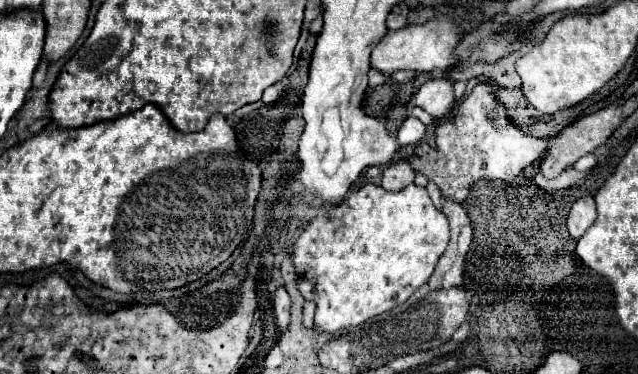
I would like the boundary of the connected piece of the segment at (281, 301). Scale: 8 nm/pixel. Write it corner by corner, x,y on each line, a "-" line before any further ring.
284,287
276,289
274,293
274,315
276,315
276,323
282,331
286,331
288,323
290,323
290,295
286,293

